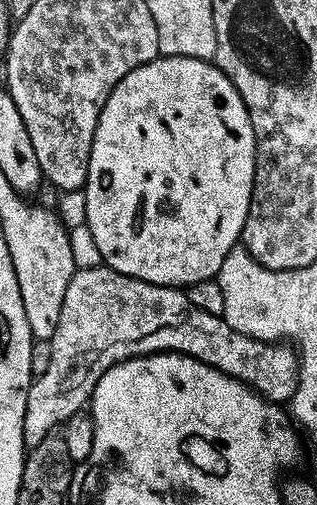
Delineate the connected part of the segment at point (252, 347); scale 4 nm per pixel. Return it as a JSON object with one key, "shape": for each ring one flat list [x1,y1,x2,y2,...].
{"shape":[[104,265,83,267,73,272,71,285,67,285,67,293,63,293,59,325,55,325,55,333,49,344,51,361,47,365,47,373,36,376,29,384,27,393,27,413,23,413,23,441,26,448,39,445,46,433,58,430,70,417,78,414,92,399,95,385,99,377,107,373,107,369,141,355,172,353,198,359,203,361,203,365,211,365,211,369,219,369,219,373,246,383,258,395,278,405,288,404,297,388,299,356,288,342,268,343,251,337,245,331,231,329,222,316,203,313,203,309,191,305,188,294,182,288,139,281]]}

